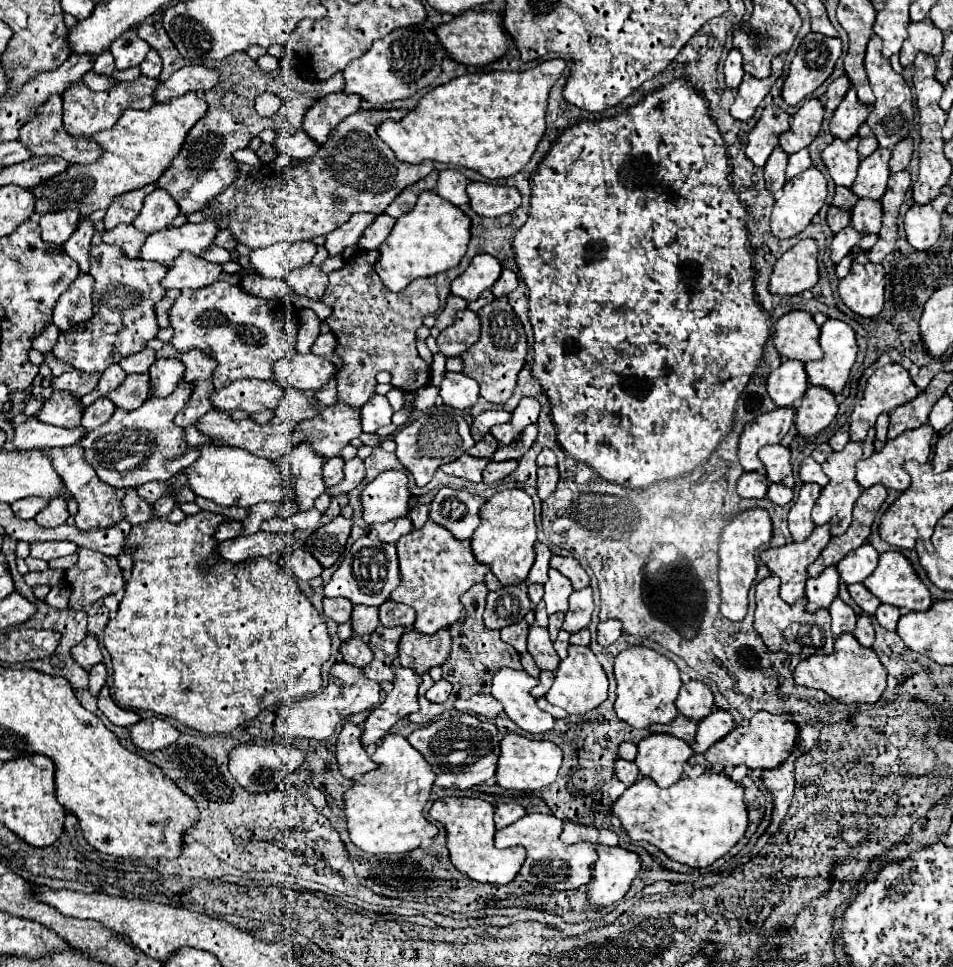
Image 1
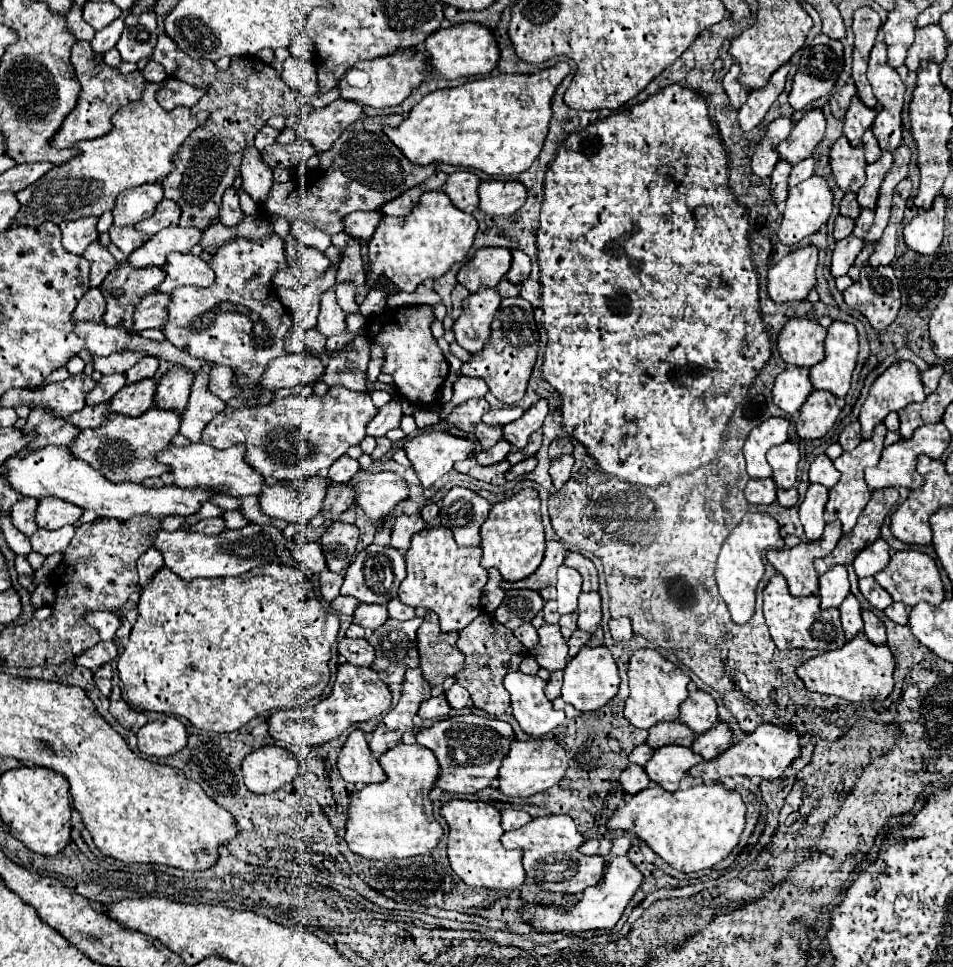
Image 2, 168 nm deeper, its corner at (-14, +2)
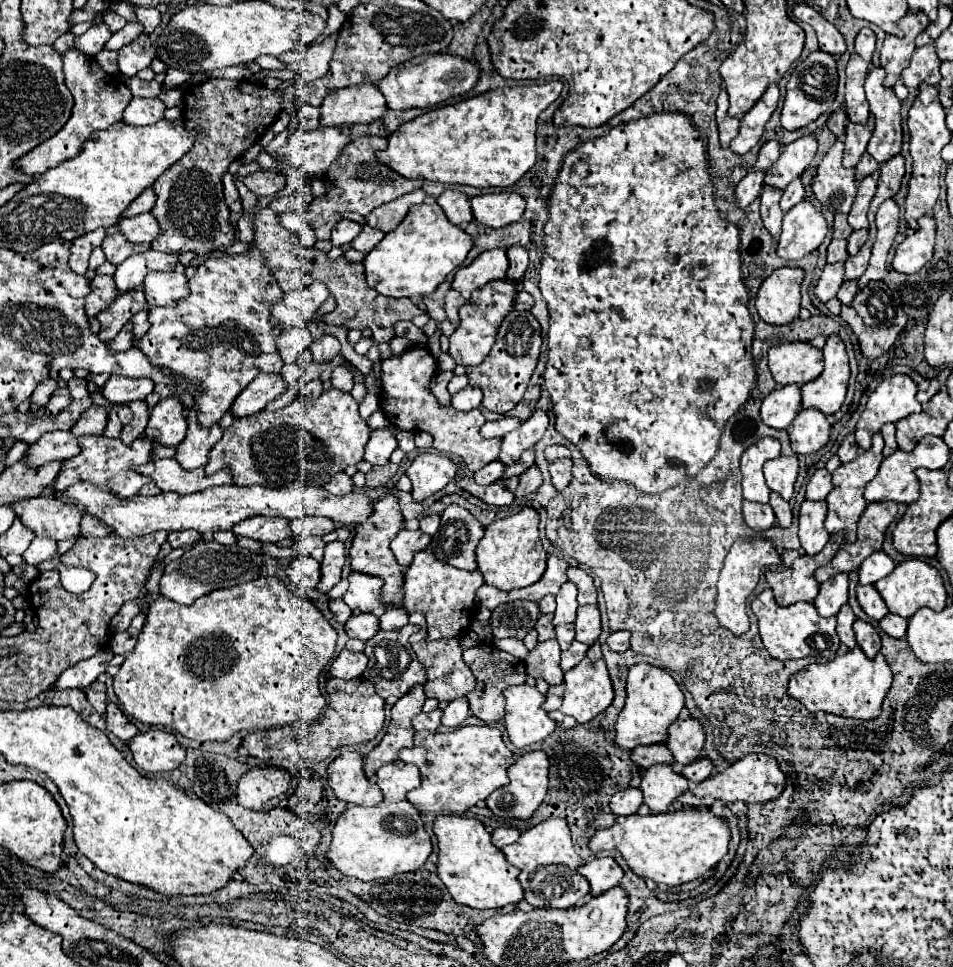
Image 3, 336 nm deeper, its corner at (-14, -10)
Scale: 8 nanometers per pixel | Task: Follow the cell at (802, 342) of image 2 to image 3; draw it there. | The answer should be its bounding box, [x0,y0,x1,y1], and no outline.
[768,342,824,386]

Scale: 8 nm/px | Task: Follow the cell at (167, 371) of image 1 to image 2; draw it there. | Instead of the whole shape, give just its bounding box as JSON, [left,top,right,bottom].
[154,366,194,414]

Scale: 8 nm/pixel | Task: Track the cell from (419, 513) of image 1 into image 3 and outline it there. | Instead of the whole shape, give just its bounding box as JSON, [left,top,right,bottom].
[420,514,440,536]

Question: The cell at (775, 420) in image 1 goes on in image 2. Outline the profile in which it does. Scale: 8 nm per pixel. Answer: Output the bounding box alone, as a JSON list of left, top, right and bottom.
[744,418,788,478]

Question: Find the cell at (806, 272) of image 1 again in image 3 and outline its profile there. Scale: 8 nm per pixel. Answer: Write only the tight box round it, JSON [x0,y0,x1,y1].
[756,266,804,324]

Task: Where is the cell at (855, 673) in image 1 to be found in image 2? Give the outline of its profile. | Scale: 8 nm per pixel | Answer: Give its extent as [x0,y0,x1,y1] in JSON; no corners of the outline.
[796,610,894,702]

